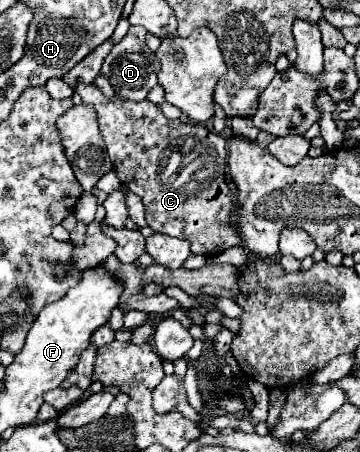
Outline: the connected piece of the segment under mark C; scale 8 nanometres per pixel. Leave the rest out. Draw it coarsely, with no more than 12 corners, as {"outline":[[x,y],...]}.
{"outline":[[150,101],[96,109],[114,173],[154,231],[238,245],[222,135]]}

